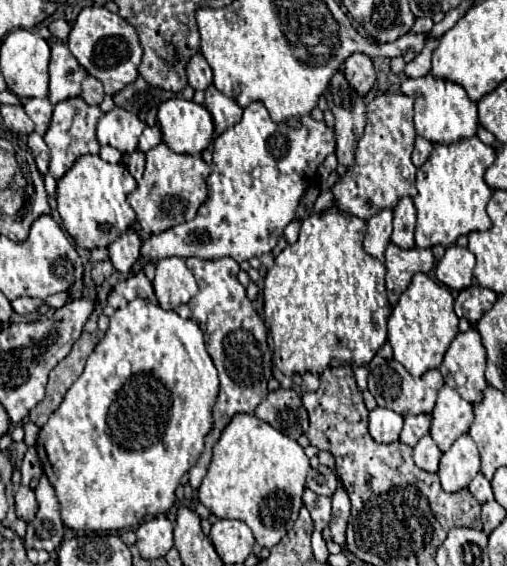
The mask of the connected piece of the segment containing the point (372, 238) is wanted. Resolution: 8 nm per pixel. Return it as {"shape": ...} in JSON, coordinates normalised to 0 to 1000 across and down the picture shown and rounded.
{"shape":[[[757,369],[746,380],[730,383],[722,390],[726,412],[718,419],[718,443],[750,461],[757,461],[757,443],[761,433],[771,428],[775,405],[775,371]]]}

